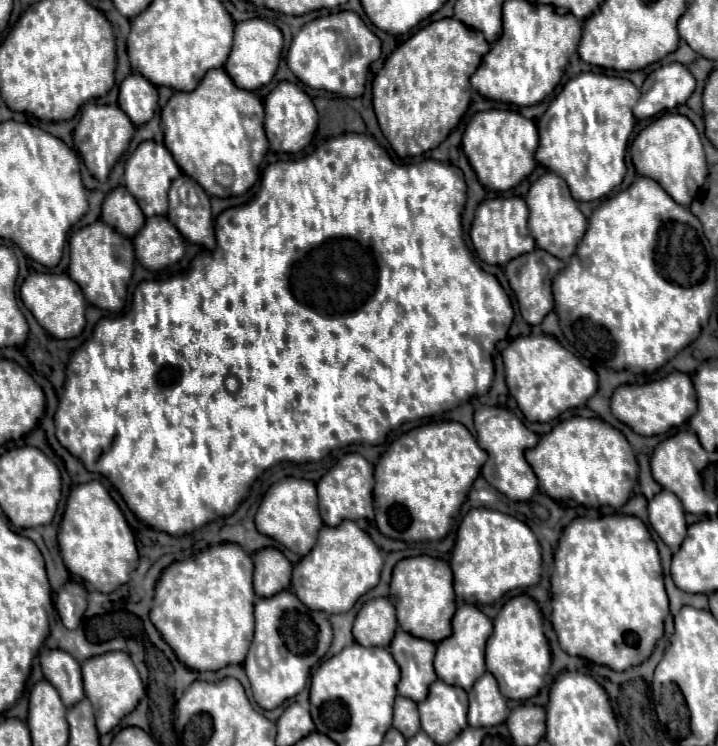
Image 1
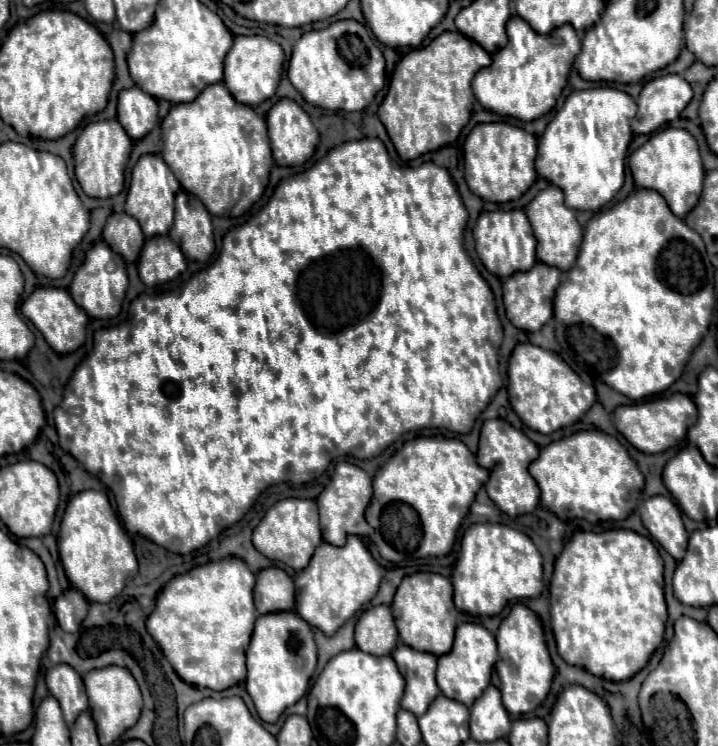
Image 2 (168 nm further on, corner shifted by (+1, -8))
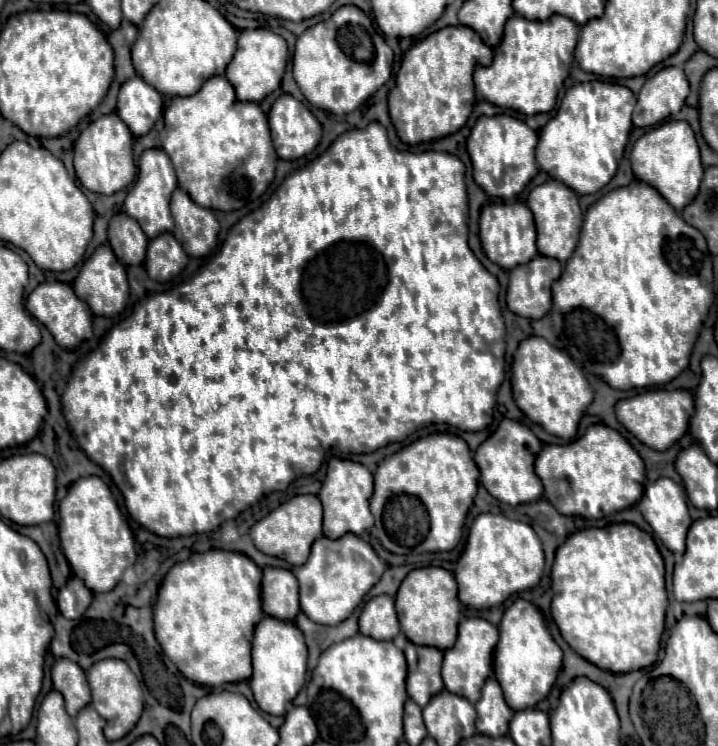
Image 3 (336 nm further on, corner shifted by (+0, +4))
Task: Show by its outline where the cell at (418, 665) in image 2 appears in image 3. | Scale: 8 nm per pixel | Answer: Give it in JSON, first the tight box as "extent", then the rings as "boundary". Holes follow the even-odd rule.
{"extent":[404,642,444,706],"boundary":[[[406,642],[404,654],[408,660],[406,692],[418,706],[426,706],[430,696],[438,694],[444,688],[440,678],[442,650]]]}

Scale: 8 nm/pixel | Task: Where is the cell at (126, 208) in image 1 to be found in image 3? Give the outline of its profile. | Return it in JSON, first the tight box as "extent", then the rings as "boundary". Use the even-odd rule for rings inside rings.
{"extent":[108,212,148,264],"boundary":[[[116,212],[108,226],[108,242],[122,264],[142,264],[148,238],[140,224],[124,212]]]}

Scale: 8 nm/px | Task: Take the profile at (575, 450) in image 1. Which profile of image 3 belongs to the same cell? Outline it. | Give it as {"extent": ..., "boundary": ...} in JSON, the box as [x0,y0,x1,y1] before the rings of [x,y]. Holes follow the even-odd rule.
{"extent":[534,424,646,518],"boundary":[[[592,424],[570,444],[544,444],[538,452],[534,470],[544,484],[546,500],[566,516],[602,518],[634,506],[644,492],[646,472],[638,452],[626,438],[606,424]]]}

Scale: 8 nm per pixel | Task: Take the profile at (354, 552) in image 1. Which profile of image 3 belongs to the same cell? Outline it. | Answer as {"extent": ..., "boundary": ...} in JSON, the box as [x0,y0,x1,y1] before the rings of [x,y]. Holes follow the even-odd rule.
{"extent":[294,532,386,626],"boundary":[[[348,532],[338,540],[322,536],[312,544],[308,562],[294,570],[300,582],[300,608],[316,624],[336,626],[354,612],[368,590],[380,580],[384,570],[386,564],[378,558],[374,548],[356,534]]]}

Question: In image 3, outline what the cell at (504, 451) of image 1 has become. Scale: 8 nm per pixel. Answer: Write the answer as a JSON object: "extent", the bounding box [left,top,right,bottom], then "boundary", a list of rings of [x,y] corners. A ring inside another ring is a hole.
{"extent":[474,418,542,504],"boundary":[[[504,418],[498,428],[478,446],[474,452],[474,462],[482,472],[484,488],[504,504],[526,504],[542,496],[542,482],[534,476],[534,456],[540,452],[542,442],[534,432],[518,420]]]}

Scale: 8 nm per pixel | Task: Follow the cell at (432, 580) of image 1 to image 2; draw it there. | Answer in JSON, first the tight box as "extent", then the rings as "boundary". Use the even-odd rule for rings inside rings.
{"extent":[391,572,457,656],"boundary":[[[427,572],[405,576],[391,604],[399,638],[407,646],[417,648],[419,652],[429,652],[433,656],[443,656],[453,646],[453,632],[455,632],[453,614],[457,614],[457,610],[453,612],[451,608],[455,608],[451,580],[441,574],[427,574]]]}

